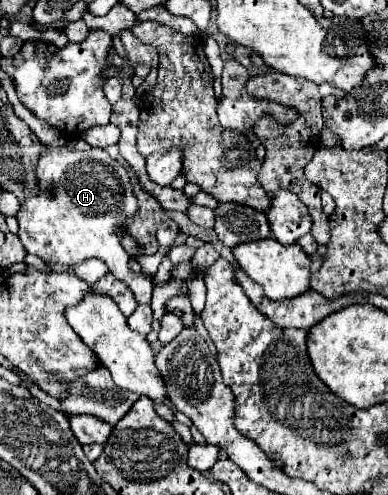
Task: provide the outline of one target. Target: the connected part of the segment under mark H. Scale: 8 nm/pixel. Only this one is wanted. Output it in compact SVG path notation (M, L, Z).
M47 147L37 163L37 179L39 191L25 199L17 215L17 235L25 251L59 265L77 265L97 257L117 279L129 285L139 303L149 305L153 285L147 277L129 269L129 255L115 233L119 227L127 227L137 211L137 197L133 195L127 169L103 149L69 151L67 147Z

